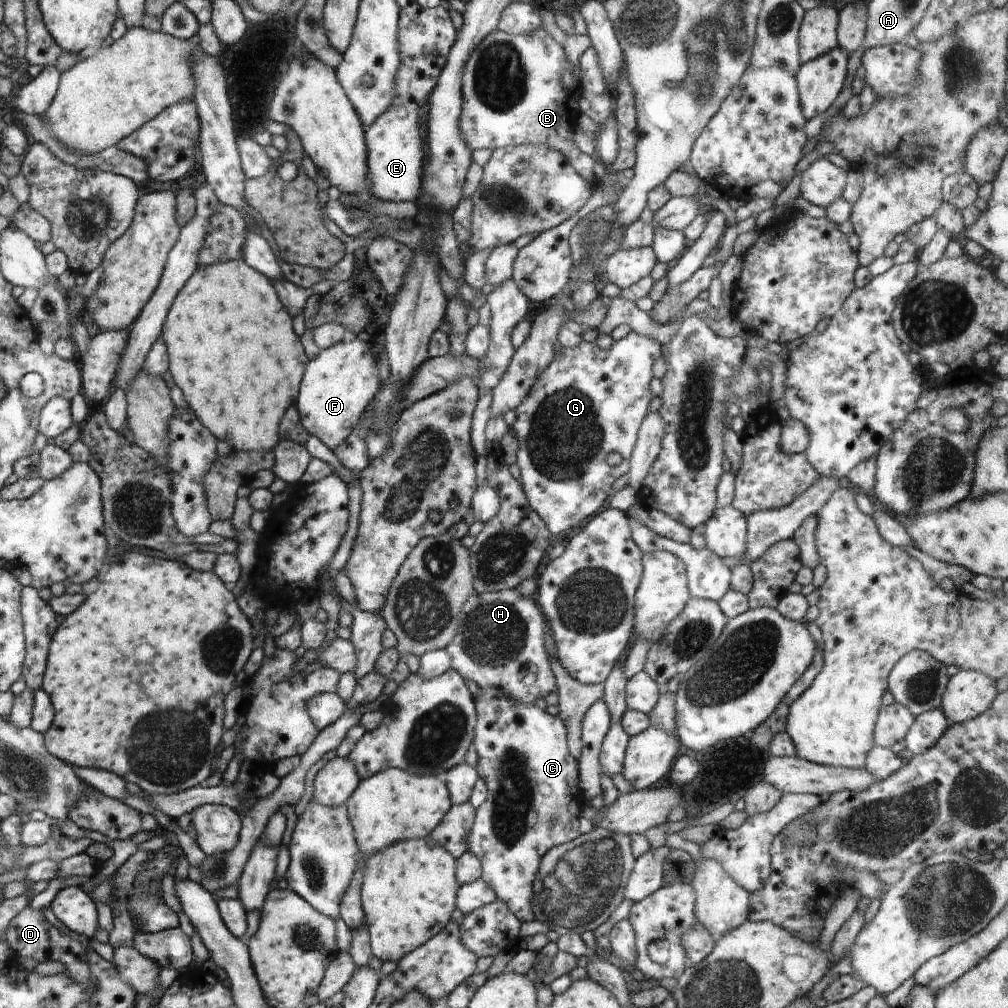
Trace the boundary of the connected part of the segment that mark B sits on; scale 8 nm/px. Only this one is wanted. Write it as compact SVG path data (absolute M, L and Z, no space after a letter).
M544 27L534 29L529 35L513 35L496 29L491 32L471 52L462 79L463 107L461 112L461 131L463 139L471 150L476 148L497 148L523 144L546 145L561 152L568 164L594 187L595 156L582 153L574 144L579 112L579 98L585 93L574 73L574 66L564 54L565 49Z

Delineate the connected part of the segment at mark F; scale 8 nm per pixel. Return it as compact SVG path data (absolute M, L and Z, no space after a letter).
M356 337L321 350L306 365L294 404L309 434L320 438L332 451L351 435L381 389L374 357L366 343Z

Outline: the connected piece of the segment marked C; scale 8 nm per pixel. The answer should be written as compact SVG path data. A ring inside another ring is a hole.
M479 687L478 693L473 697L475 704L475 711L477 714L475 729L473 734L473 743L478 754L477 765L475 766L476 772L479 778L482 778L487 786L487 797L479 806L475 809L474 824L472 830L467 838L467 850L470 851L480 862L482 863L481 879L490 885L490 888L495 892L498 901L502 901L513 912L520 924L527 923L535 920L533 913L533 882L537 875L539 864L541 863L542 857L552 847L563 845L564 843L574 840L578 835L580 817L579 813L583 805L587 803L584 798L583 790L579 785L579 762L570 754L567 747L567 730L564 726L563 720L560 720L558 715L553 716L547 713L544 709L540 709L536 704L525 703L516 700L511 697L507 692L502 689L494 687Z

